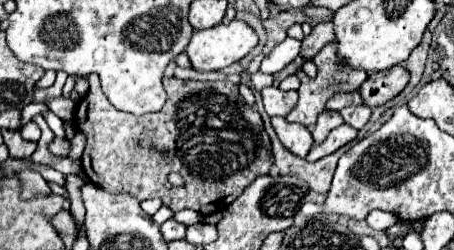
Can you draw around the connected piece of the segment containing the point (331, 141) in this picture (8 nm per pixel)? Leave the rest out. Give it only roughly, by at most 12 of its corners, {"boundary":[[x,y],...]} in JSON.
{"boundary":[[340,125],[314,145],[306,155],[308,161],[334,153],[354,141],[358,131]]}

